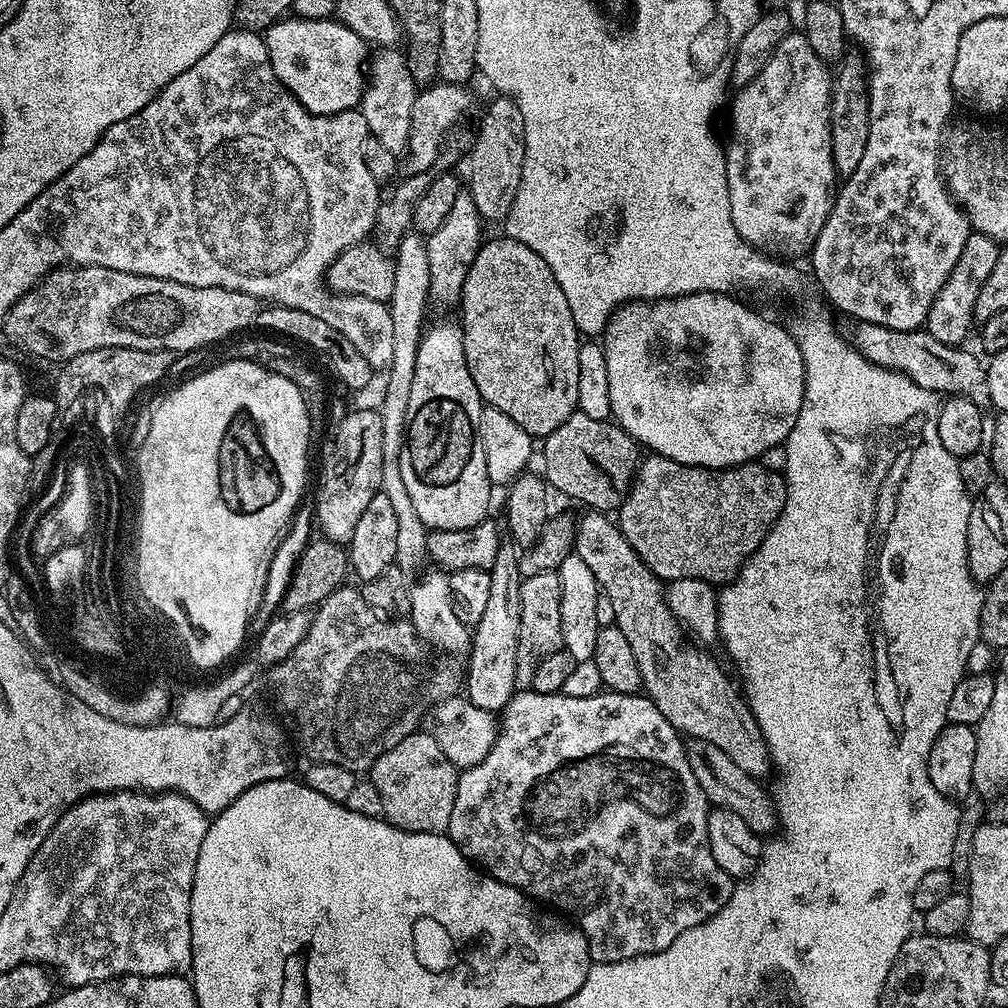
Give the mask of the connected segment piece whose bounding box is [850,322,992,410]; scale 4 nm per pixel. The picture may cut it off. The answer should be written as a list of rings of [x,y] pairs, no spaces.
[[[863,322],[857,323],[855,327],[852,336],[850,335],[850,343],[871,364],[889,368],[891,372],[902,372],[914,382],[918,382],[918,386],[931,392],[943,394],[945,397],[970,398],[970,402],[974,402],[974,406],[982,410],[992,408],[988,370],[985,361],[980,361],[981,357],[975,351],[967,352],[967,347],[938,342],[938,338],[934,338],[934,334],[927,330],[890,330],[886,326]]]

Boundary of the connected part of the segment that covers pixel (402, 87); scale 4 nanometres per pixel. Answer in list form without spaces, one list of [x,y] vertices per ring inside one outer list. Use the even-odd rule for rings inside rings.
[[[381,47],[377,52],[377,56],[375,53],[371,57],[366,72],[364,97],[360,100],[358,111],[366,118],[371,139],[382,142],[390,154],[400,158],[408,151],[410,122],[416,105],[418,85],[410,74],[410,66],[403,51]]]

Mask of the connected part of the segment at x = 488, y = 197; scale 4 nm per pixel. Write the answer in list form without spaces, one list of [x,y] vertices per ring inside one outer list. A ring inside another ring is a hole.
[[[497,95],[496,101],[484,112],[480,120],[480,129],[475,129],[472,142],[472,151],[466,157],[468,163],[468,182],[466,178],[466,191],[471,196],[474,206],[478,210],[481,221],[500,220],[507,221],[510,206],[518,194],[518,186],[522,182],[522,162],[524,161],[524,123],[522,114],[518,114],[518,106],[511,98]]]

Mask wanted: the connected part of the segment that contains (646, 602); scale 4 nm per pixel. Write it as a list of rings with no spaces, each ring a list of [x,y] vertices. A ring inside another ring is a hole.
[[[588,510],[583,514],[585,516],[581,520],[575,521],[574,554],[578,558],[582,558],[582,562],[586,562],[586,566],[590,566],[590,574],[594,574],[602,595],[610,598],[616,619],[614,627],[622,630],[626,642],[630,642],[630,650],[634,650],[642,688],[648,699],[654,702],[654,706],[658,706],[658,710],[666,718],[666,722],[670,722],[670,726],[674,726],[677,732],[691,739],[710,742],[724,754],[729,755],[734,763],[746,773],[756,779],[763,779],[768,770],[772,768],[771,756],[764,735],[754,718],[752,709],[748,707],[748,701],[742,695],[741,689],[737,685],[735,688],[728,681],[727,674],[720,669],[719,664],[708,653],[711,651],[705,650],[695,643],[692,645],[684,641],[685,629],[682,627],[681,621],[677,620],[670,610],[665,585],[640,561],[638,554],[630,546],[630,542],[626,542],[619,523],[611,515],[595,510]]]

